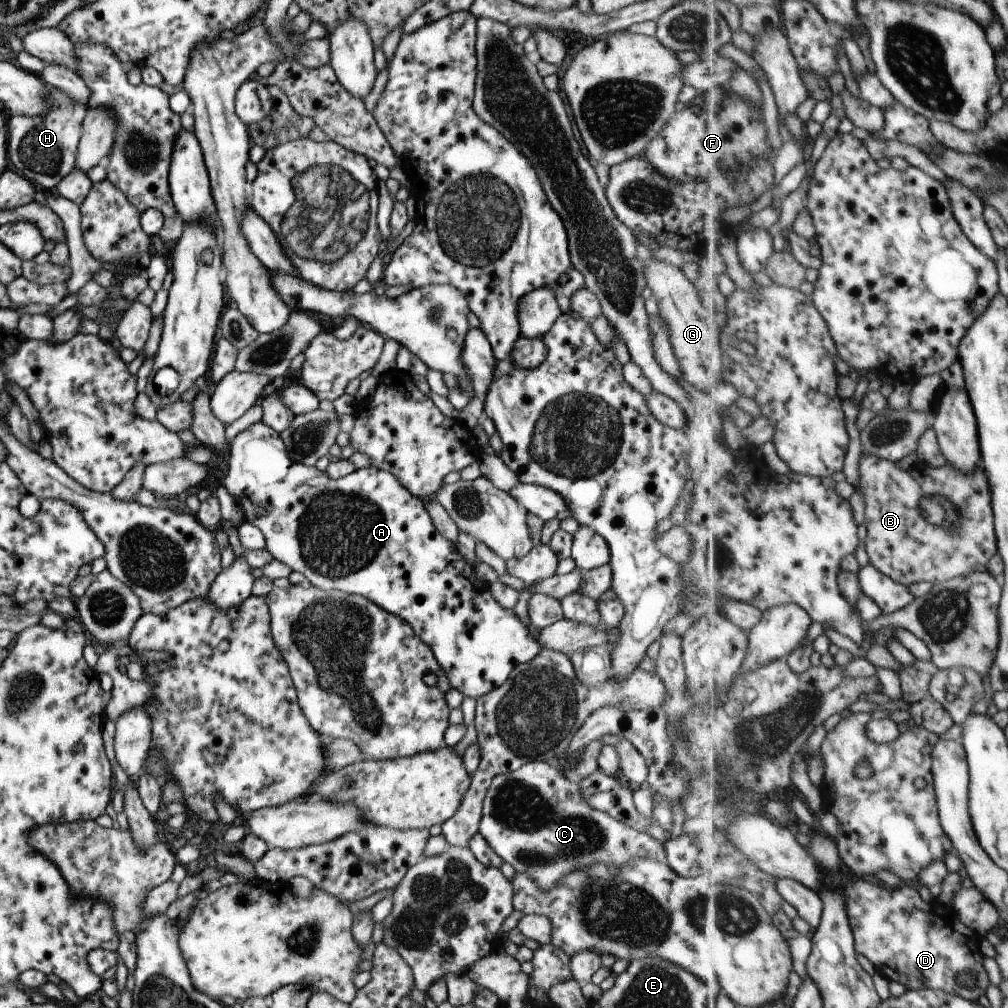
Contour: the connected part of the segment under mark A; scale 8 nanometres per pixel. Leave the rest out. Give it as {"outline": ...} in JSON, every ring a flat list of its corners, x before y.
{"outline":[[262,421,248,426,246,430,242,430,236,434,234,440,229,446,225,468,222,471,224,475,223,487,236,497,242,512,244,520,257,526,264,535,268,552,273,558,279,560,289,566,292,571,302,572,307,583,321,588,322,590,340,590,346,594,358,595,374,602,390,614,399,616,404,622,412,627,416,636,422,638,422,642,431,646,432,654,438,664,442,666,442,670,446,673,446,678,452,688,459,690,465,697,478,699,485,694,492,692,498,688,500,684,504,684,508,680,508,675,514,670,515,666,524,664,534,660,541,646,532,636,527,626,520,622,520,618,513,609,502,608,491,593,484,589,483,585,476,578,475,564,468,564,462,558,457,548,457,542,448,542,444,536,438,534,424,502,420,498,416,498,414,494,410,494,398,479,390,472,378,470,376,466,368,466,356,469,354,472,347,474,344,478,338,480,330,478,326,472,319,470,316,466,302,465,300,462,294,462,286,450,285,444,280,438,280,434,276,434,276,430,272,430,270,426]]}

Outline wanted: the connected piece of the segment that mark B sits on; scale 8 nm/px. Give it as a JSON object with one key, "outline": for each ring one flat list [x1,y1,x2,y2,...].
{"outline":[[864,452,860,462,860,479,858,485,854,486,855,493,861,493,865,499,866,510,866,526,868,529,867,538,867,552,871,564,880,570,880,573,886,574,895,582,912,586,919,582,929,581,930,583,942,583,952,581,961,577,968,577,970,574,978,572,986,572,991,565,992,560,999,554,999,536,995,524,995,494,991,486,991,478,987,474,985,466,979,467,974,473,967,473,954,467,950,462,944,467,930,467,929,470,922,472,922,470,902,470,896,466,895,461,889,459,882,459,878,455]]}

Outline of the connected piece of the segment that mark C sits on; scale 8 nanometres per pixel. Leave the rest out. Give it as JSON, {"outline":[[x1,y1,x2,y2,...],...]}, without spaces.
{"outline":[[529,762,517,771,498,775,486,791,481,810,479,832,518,874,530,876,540,890,552,890,562,876,574,870,586,870,594,864,624,866,632,858,645,857,666,862,666,852,661,844,644,831,634,830,612,818,608,812,596,810,582,798,580,786,565,778,564,774,546,762]]}

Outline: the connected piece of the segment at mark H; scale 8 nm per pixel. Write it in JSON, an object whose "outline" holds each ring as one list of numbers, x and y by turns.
{"outline":[[46,86,46,102,50,110,40,116,12,114,7,124,7,156,10,168,29,180,42,191,54,188,72,172,82,136,82,120,86,118,88,106,74,102,64,90]]}

